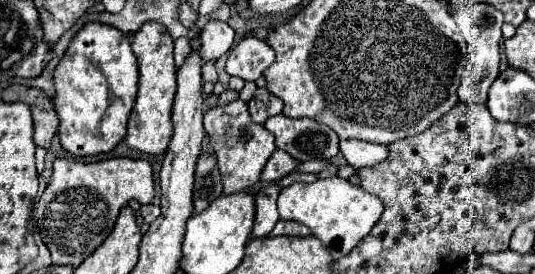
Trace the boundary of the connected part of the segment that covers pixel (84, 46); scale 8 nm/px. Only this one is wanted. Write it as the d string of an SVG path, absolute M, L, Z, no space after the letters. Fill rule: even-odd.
M88 22L76 32L56 66L54 86L54 110L60 120L58 136L62 148L76 158L108 154L126 136L128 114L138 92L138 66L130 38L112 26Z

